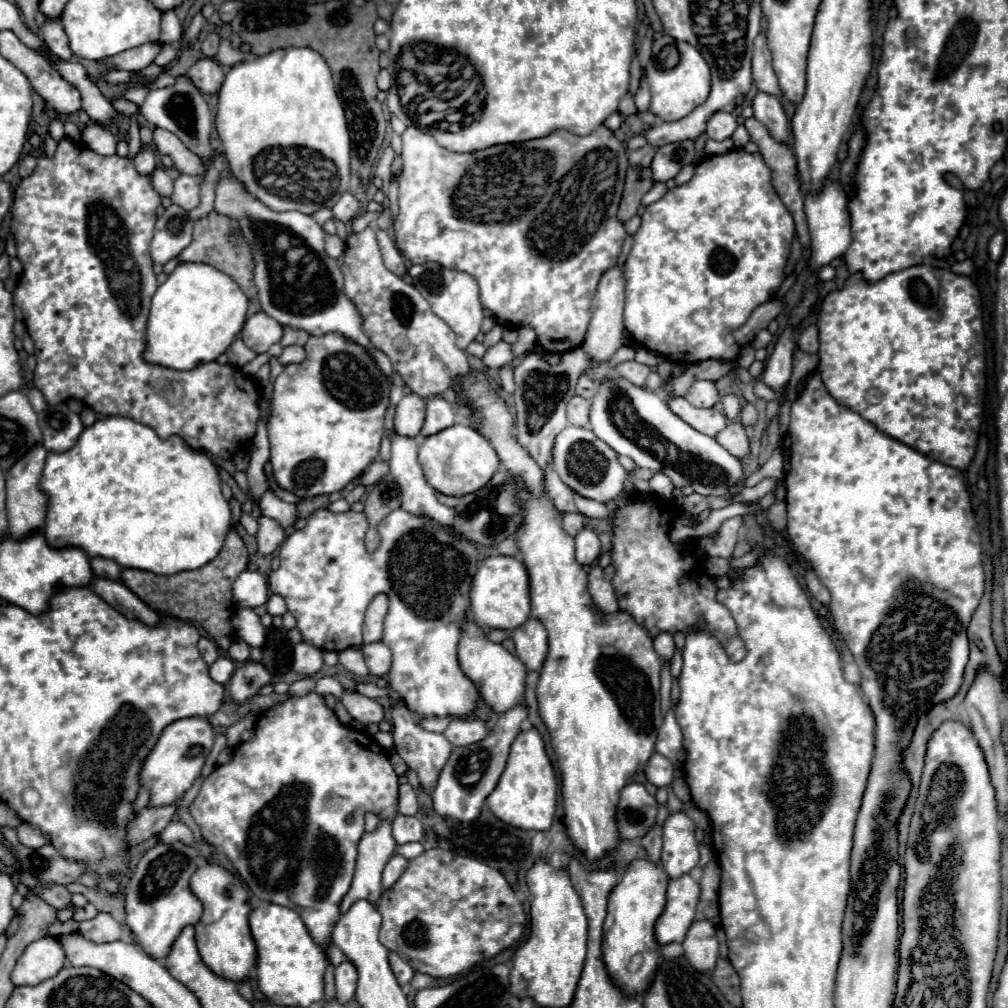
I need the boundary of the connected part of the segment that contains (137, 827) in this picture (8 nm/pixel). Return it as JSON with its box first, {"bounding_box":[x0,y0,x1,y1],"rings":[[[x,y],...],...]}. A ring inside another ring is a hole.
{"bounding_box":[128,802,178,846],"rings":[[[178,802],[168,804],[168,806],[158,806],[158,808],[142,808],[136,816],[136,820],[128,826],[128,842],[130,846],[136,846],[156,834],[160,834],[170,822],[172,816],[178,808]]]}

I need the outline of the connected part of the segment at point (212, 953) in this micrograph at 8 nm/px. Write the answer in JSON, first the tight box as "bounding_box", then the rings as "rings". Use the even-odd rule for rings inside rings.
{"bounding_box":[190,864,258,982],"rings":[[[214,864],[198,868],[190,880],[190,888],[204,904],[204,914],[196,924],[196,944],[204,964],[212,968],[212,972],[216,972],[218,976],[224,976],[226,980],[232,982],[246,980],[250,976],[250,970],[256,968],[256,956],[258,956],[256,942],[248,926],[248,914],[250,914],[248,892],[244,890],[238,878],[234,878],[222,866]]]}

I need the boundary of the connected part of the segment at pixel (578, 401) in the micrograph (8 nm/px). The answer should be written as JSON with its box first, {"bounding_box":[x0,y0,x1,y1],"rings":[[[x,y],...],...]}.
{"bounding_box":[568,396,590,426],"rings":[[[572,396],[572,400],[568,402],[568,424],[588,426],[588,414],[590,414],[590,400],[582,396]]]}

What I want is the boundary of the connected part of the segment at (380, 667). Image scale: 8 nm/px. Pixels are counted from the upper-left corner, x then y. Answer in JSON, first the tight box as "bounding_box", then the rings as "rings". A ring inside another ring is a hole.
{"bounding_box":[356,642,390,676],"rings":[[[372,642],[372,644],[360,644],[356,646],[366,660],[366,666],[372,676],[386,676],[390,670],[390,650],[382,642]]]}

